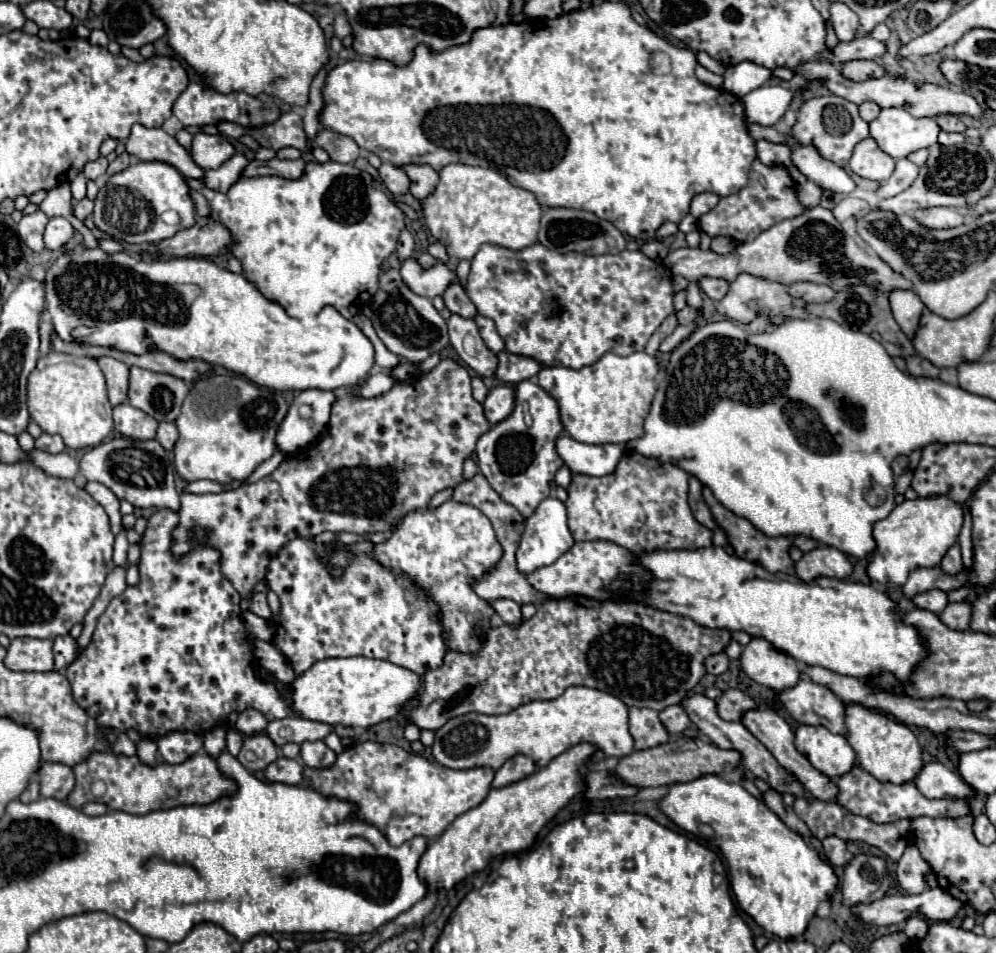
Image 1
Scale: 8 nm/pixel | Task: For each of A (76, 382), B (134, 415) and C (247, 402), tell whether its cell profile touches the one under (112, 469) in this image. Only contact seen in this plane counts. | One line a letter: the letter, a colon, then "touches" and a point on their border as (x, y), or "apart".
A: touches (96, 445)
B: touches (135, 439)
C: touches (174, 465)

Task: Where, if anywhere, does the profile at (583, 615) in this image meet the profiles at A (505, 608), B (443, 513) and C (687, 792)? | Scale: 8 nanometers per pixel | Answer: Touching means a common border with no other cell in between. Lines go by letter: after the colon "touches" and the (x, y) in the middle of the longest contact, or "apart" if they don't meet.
A: touches (513, 625)
B: touches (476, 651)
C: apart

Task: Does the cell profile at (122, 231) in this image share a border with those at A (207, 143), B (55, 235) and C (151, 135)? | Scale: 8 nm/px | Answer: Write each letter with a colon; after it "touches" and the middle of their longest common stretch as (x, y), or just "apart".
A: apart
B: apart
C: touches (168, 164)

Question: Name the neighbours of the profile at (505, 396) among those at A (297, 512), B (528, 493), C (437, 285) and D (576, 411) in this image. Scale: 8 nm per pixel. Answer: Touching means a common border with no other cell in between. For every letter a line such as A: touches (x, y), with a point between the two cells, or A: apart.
A: touches (484, 414)
B: touches (511, 410)
C: apart
D: apart

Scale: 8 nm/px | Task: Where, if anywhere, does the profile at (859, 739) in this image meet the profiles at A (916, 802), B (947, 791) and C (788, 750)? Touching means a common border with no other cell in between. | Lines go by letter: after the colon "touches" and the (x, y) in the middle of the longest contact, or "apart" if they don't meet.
A: touches (879, 779)
B: touches (918, 772)
C: apart

